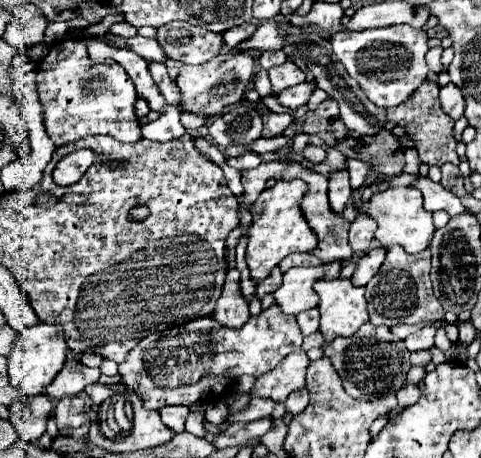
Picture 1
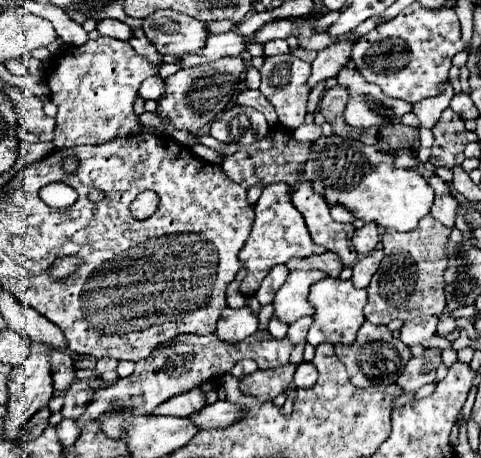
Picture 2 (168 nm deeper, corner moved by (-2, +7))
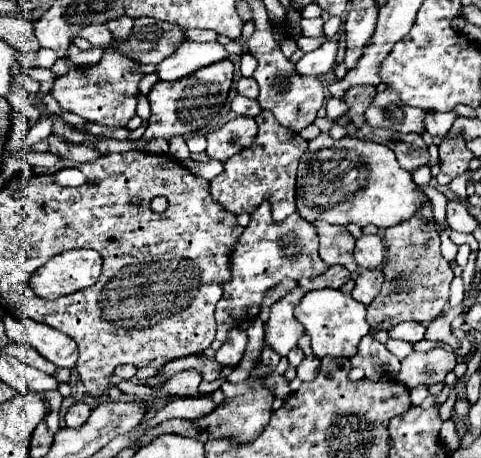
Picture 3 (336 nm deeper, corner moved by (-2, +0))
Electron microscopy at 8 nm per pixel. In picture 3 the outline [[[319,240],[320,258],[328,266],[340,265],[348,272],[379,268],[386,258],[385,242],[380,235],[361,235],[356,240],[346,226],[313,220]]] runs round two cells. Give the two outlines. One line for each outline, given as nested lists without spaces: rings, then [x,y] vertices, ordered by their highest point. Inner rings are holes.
[[[313,220],[316,229],[317,240],[319,240],[320,258],[328,266],[340,265],[346,267],[348,272],[359,268],[354,260],[356,238],[348,232],[346,226],[332,225],[324,220]]]
[[[361,235],[355,241],[354,260],[360,270],[379,268],[386,258],[385,242],[380,235]]]

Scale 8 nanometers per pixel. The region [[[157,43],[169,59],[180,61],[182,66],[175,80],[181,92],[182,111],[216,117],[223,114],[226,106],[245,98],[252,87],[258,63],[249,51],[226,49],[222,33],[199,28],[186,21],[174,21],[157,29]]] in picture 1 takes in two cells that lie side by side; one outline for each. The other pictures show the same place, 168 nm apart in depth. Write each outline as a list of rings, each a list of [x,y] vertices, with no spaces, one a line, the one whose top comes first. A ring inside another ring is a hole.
[[[174,21],[157,29],[157,43],[169,59],[201,65],[226,51],[222,33],[199,28],[186,21]]]
[[[226,49],[223,54],[216,55],[210,62],[201,65],[182,64],[175,80],[181,92],[182,111],[207,117],[220,116],[226,106],[233,107],[233,104],[245,98],[258,68],[257,61],[249,51],[237,49]]]

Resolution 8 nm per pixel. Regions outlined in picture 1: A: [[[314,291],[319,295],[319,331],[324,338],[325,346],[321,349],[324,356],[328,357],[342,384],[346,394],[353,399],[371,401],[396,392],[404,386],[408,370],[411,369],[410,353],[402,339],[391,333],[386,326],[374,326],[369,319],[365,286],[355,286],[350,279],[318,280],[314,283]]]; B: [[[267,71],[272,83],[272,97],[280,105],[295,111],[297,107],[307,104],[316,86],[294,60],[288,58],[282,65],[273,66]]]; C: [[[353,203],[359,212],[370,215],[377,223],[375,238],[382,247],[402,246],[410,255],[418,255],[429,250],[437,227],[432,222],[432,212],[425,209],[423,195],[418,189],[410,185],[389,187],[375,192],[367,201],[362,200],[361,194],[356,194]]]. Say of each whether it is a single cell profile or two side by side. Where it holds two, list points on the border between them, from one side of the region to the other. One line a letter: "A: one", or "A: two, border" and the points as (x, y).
A: two, border (368, 321), (364, 322), (351, 335), (338, 336), (325, 344)
B: two, border (307, 80), (305, 79), (298, 84), (293, 84), (272, 94)
C: one

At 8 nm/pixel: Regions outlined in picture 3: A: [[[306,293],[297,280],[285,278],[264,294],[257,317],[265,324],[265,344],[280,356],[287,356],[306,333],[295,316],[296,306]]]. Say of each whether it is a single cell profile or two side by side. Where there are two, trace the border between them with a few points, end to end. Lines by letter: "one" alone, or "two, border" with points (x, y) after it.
A: two, border (297, 285), (290, 288), (271, 305), (265, 324)

